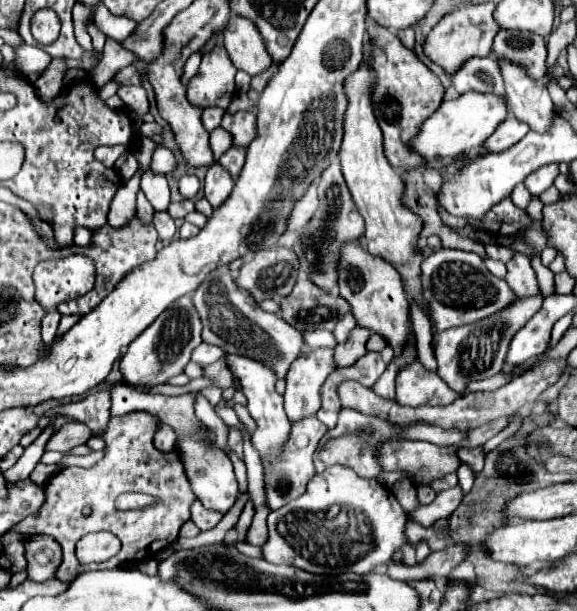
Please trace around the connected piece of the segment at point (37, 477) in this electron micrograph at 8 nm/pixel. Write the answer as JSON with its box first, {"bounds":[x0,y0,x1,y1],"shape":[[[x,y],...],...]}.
{"bounds":[31,464,59,486],"shape":[[[37,464],[35,470],[31,472],[31,480],[39,486],[45,486],[47,484],[47,478],[51,478],[51,474],[57,474],[59,472],[59,466],[53,464],[53,466],[43,466],[43,464]]]}

